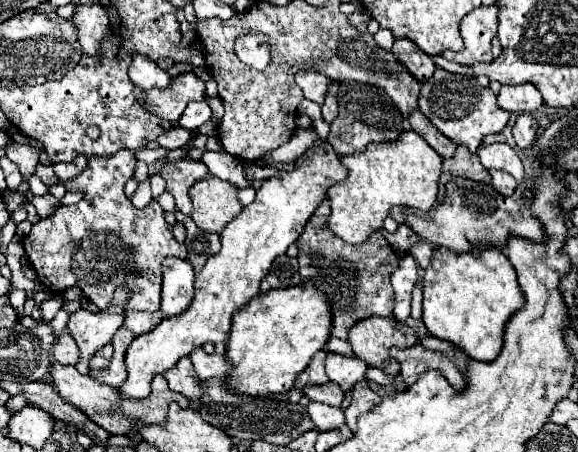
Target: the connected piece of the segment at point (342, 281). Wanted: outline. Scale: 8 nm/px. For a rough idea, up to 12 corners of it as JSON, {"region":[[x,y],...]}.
{"region":[[307,221],[299,273],[323,291],[331,335],[391,317],[399,257],[381,231],[349,245],[327,227]]}

